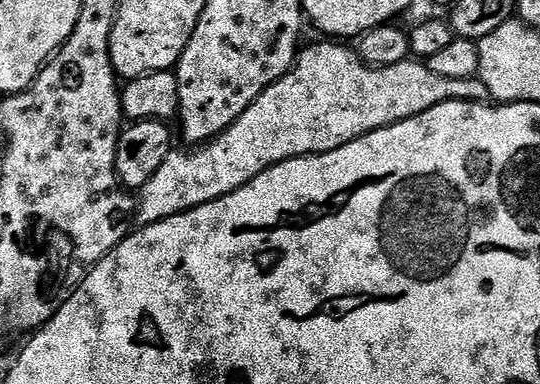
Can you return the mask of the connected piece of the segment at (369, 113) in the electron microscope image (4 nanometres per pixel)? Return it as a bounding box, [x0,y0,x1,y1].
[137,41,491,225]

